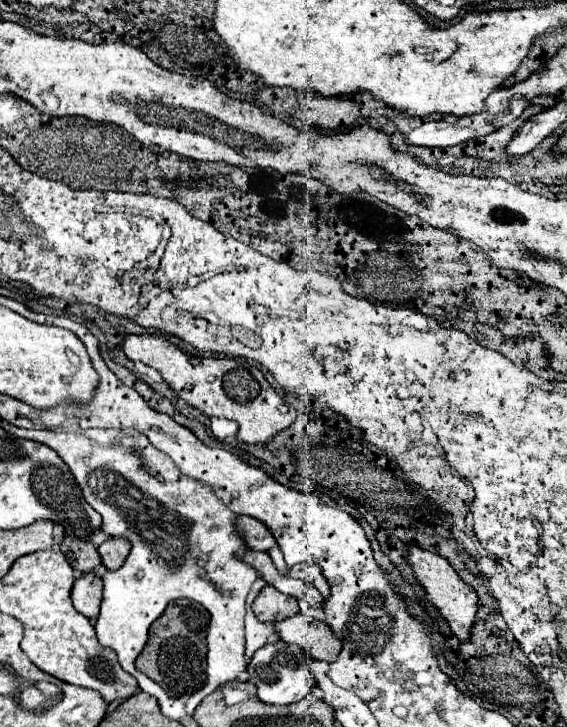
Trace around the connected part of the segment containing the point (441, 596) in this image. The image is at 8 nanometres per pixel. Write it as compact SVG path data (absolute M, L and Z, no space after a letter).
M410 547L406 561L412 567L414 577L418 579L418 583L424 587L426 601L440 611L440 615L450 625L452 635L456 635L460 641L468 641L470 639L470 627L472 627L472 623L476 619L476 611L478 611L478 595L476 595L476 591L456 575L452 565L444 557L440 557L436 553L422 551L418 547Z

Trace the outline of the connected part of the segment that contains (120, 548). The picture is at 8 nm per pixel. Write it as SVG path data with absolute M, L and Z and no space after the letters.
M110 537L98 547L98 553L102 557L104 567L110 571L116 571L126 561L126 557L130 553L130 543L122 537Z

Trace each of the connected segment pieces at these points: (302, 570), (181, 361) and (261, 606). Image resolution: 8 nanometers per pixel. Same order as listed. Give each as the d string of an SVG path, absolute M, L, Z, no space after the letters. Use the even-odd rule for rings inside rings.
M300 563L300 565L292 567L292 569L288 571L288 575L290 575L292 579L300 579L300 581L302 581L304 585L308 585L308 587L318 589L324 599L330 597L330 585L324 581L324 575L320 573L320 567L318 567L316 563Z
M128 335L124 339L124 353L130 361L140 361L156 369L180 399L200 409L206 417L226 417L236 421L240 425L238 441L242 443L268 443L276 433L286 431L296 419L296 415L284 415L278 411L282 397L255 367L248 371L234 359L190 357L160 335Z
M266 585L258 593L258 597L252 603L252 609L260 621L274 621L274 623L282 621L286 617L292 617L300 611L296 597L284 595L272 585Z

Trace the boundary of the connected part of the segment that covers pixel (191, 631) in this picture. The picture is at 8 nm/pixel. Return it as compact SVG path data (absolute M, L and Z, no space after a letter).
M188 599L170 603L162 617L150 627L150 639L142 655L136 659L136 669L158 683L172 697L198 691L206 681L206 633L208 619L204 627L202 605Z

